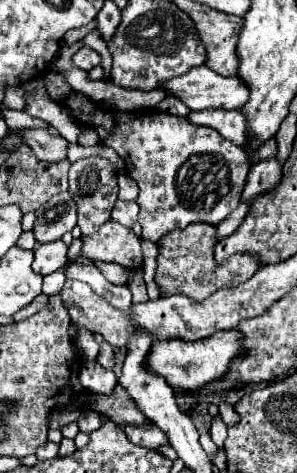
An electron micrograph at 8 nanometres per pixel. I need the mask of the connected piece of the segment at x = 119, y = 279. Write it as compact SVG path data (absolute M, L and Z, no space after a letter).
M95 262L95 266L113 284L127 284L127 280L129 280L129 270L123 268L123 266L119 266L119 264L113 264L113 262Z

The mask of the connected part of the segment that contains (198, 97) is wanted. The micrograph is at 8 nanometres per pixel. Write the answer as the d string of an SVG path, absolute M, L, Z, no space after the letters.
M197 66L189 70L187 74L175 76L167 82L161 82L159 88L163 88L169 96L179 98L189 110L207 110L207 108L223 108L223 110L241 110L241 106L249 100L247 86L237 78L225 78L221 74L215 74L207 66Z

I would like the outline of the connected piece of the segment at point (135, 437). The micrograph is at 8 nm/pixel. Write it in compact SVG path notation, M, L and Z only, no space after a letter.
M121 426L123 432L127 434L127 438L143 448L155 450L163 444L167 444L167 436L157 428L157 426Z

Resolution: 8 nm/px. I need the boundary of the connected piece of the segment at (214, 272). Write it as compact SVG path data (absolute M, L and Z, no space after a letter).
M191 224L185 230L175 230L173 234L167 234L163 240L159 240L159 266L155 272L155 282L161 296L183 294L191 300L205 300L219 288L247 282L261 268L257 256L251 254L235 254L217 266L213 258L213 248L217 244L215 230L217 228L209 224Z

